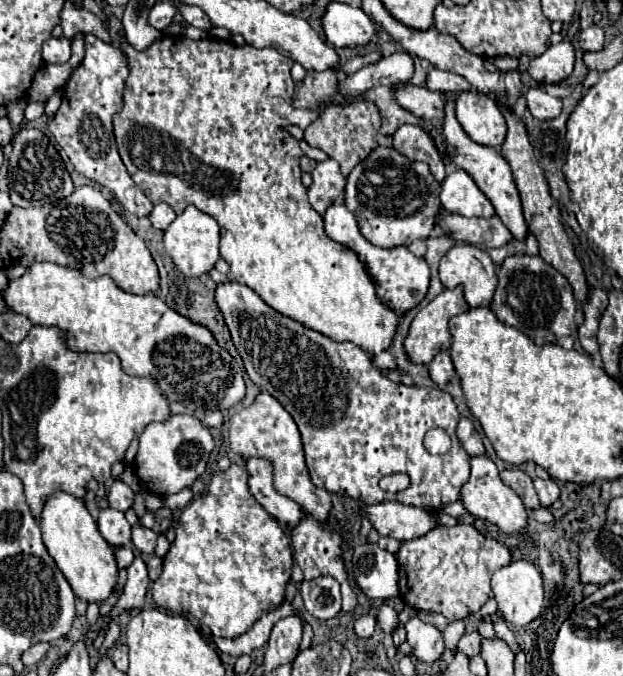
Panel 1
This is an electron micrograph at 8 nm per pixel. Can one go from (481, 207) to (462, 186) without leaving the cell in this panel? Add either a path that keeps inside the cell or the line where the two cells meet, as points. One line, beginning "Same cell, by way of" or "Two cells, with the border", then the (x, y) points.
Same cell, by way of (472, 198)

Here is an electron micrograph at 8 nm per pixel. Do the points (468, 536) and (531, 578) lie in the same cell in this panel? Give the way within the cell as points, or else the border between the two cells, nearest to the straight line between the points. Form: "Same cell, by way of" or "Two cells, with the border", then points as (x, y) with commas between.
Two cells, with the border (494, 598), (493, 588), (490, 584), (493, 573), (495, 573), (497, 569), (501, 569), (501, 567), (508, 565), (512, 561)

